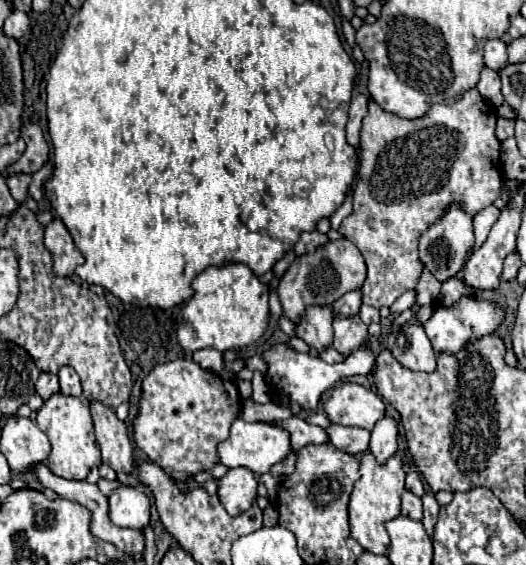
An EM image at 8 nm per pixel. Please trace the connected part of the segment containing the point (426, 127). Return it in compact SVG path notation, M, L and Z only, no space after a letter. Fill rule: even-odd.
M470 89L452 105L432 105L428 115L418 119L402 119L384 111L374 99L368 99L368 115L360 129L360 169L352 189L354 211L342 221L340 233L350 239L368 265L368 275L362 285L362 303L376 309L390 307L404 291L414 289L424 271L418 259L418 239L422 233L450 207L460 207L468 215L476 215L500 197L504 183L500 165L500 141L496 139L496 107L484 101L478 89Z

